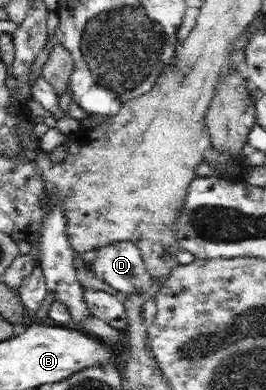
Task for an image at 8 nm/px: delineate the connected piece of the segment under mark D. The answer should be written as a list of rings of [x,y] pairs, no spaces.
[[[131,240],[100,247],[93,261],[93,272],[121,297],[144,293],[154,282],[145,268],[139,248]]]

